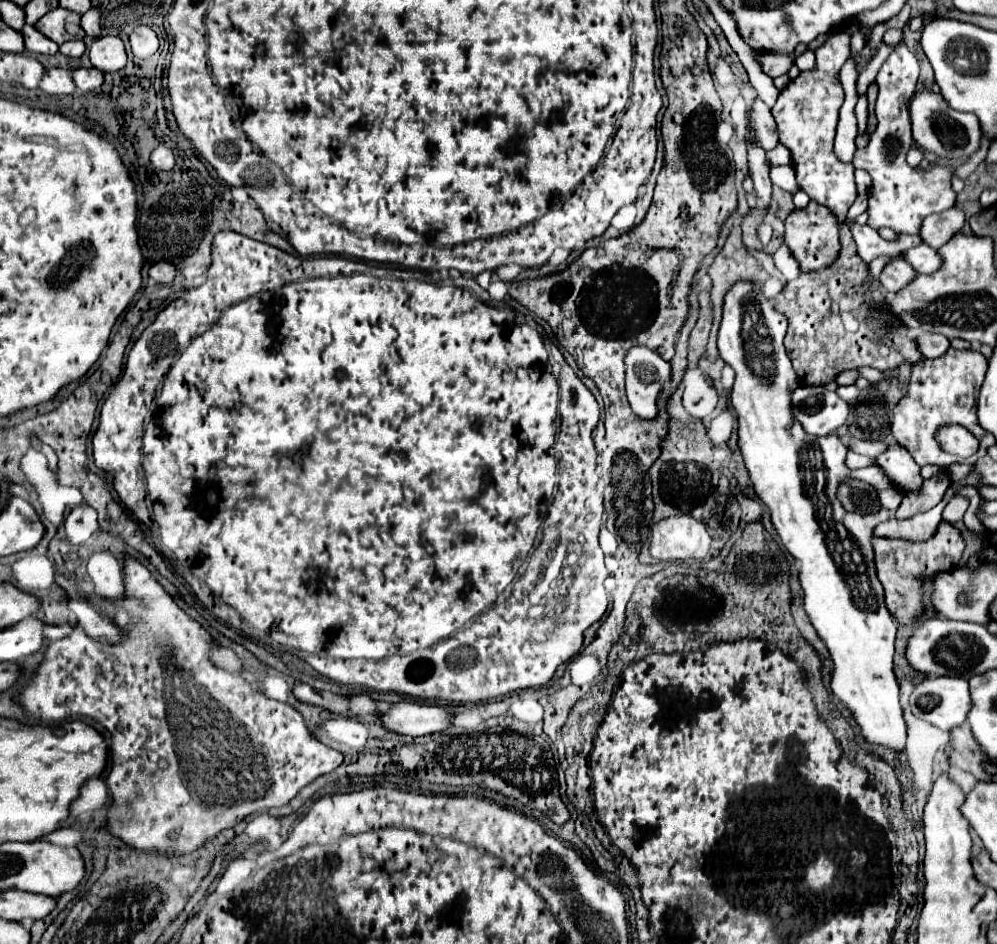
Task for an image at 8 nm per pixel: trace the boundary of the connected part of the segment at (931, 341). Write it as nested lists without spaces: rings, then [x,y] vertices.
[[[923,333],[917,337],[917,345],[923,357],[941,357],[949,349],[949,339],[939,337],[937,333]]]

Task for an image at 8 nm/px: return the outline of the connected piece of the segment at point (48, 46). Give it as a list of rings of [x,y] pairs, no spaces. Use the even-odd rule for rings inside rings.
[[[25,25],[25,27],[21,29],[21,33],[23,33],[23,39],[25,39],[25,47],[27,47],[27,51],[31,51],[31,53],[53,55],[53,53],[59,51],[57,43],[51,41],[49,37],[45,37],[43,33],[39,33],[33,25]]]

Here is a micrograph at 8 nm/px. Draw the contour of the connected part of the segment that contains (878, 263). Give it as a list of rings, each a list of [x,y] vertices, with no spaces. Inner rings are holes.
[[[899,253],[895,256],[879,256],[877,259],[872,261],[869,266],[869,274],[875,279],[879,279],[881,271],[884,269],[885,265],[891,261],[891,259],[903,259],[903,253]]]

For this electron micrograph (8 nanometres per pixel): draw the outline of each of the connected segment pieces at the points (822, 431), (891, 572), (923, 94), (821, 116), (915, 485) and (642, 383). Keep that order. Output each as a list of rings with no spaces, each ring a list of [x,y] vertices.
[[[799,385],[793,393],[791,407],[795,419],[809,435],[829,435],[837,431],[849,415],[847,401],[839,399],[835,391],[813,385]]]
[[[942,521],[937,533],[929,541],[893,541],[893,539],[873,539],[877,577],[885,587],[887,609],[897,617],[899,623],[911,625],[921,611],[921,583],[917,575],[933,575],[939,571],[952,570],[958,566],[965,549],[965,542],[959,530]]]
[[[919,91],[917,95],[913,95],[909,103],[909,113],[913,125],[913,139],[921,147],[937,153],[939,157],[963,161],[971,153],[975,153],[975,149],[979,149],[979,139],[981,139],[979,119],[971,113],[959,113],[951,109],[941,95],[933,91]]]
[[[845,31],[833,33],[819,49],[815,49],[817,67],[813,71],[803,71],[793,79],[779,95],[773,111],[779,141],[791,151],[793,167],[797,173],[799,187],[817,203],[825,205],[835,213],[837,221],[843,223],[847,209],[857,197],[857,187],[853,179],[853,165],[841,163],[833,153],[833,137],[839,119],[839,107],[843,105],[843,89],[839,83],[839,69],[849,59],[849,35]]]
[[[897,441],[887,443],[887,449],[875,461],[883,469],[887,479],[895,485],[895,489],[903,493],[911,493],[919,489],[919,485],[923,485],[919,465],[913,461],[911,453]]]
[[[631,347],[625,355],[625,387],[631,409],[643,419],[655,419],[657,393],[671,375],[671,367],[647,347]]]

